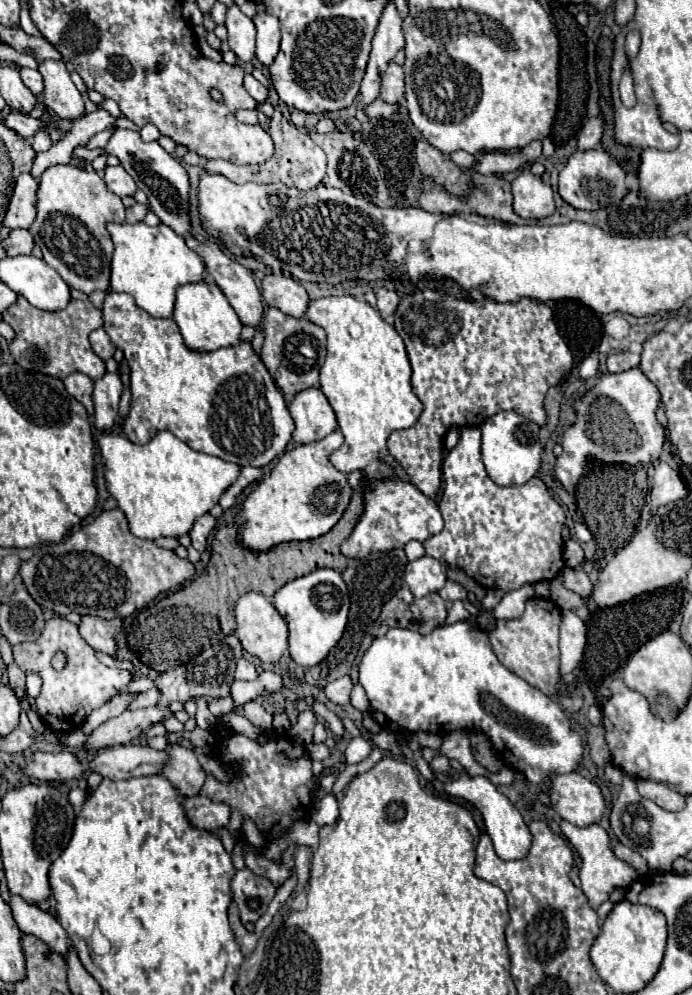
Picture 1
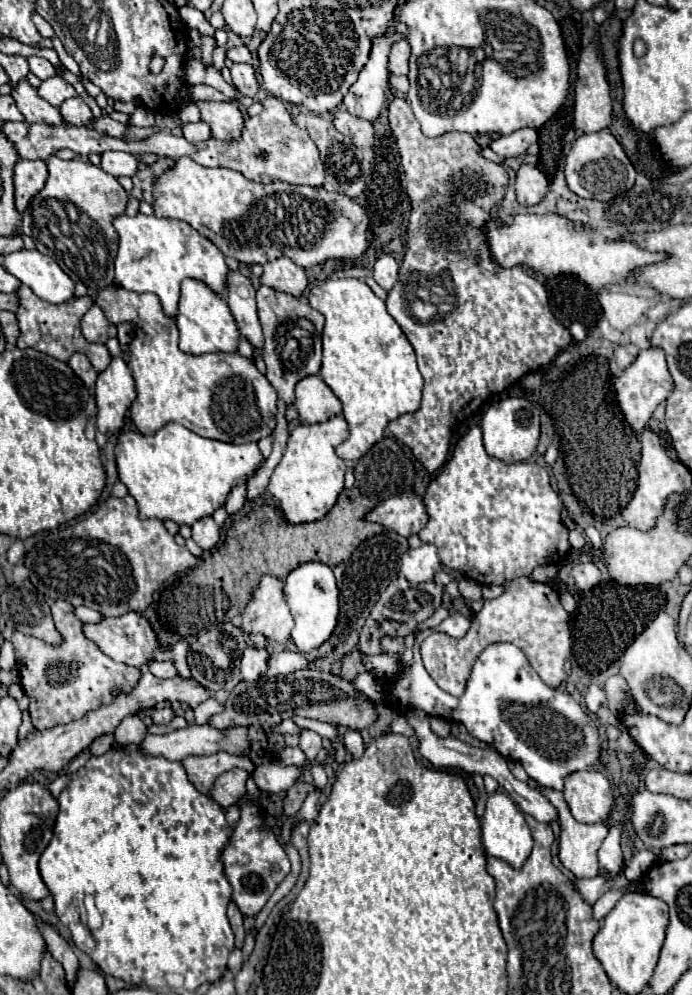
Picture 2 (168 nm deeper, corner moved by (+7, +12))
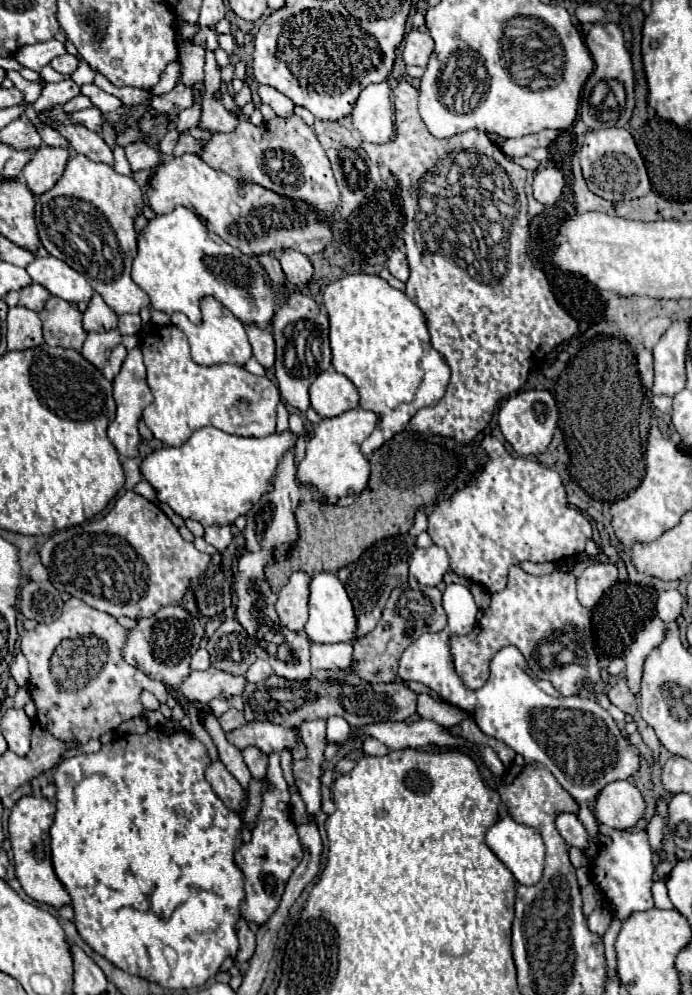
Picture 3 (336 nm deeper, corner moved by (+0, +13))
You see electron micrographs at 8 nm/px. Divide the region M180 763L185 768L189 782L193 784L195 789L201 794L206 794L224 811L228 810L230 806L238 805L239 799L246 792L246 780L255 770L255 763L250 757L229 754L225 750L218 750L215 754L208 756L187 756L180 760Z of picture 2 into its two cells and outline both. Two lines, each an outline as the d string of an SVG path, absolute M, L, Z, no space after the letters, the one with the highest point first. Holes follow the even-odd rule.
M218 750L215 754L208 756L187 756L180 760L185 768L189 782L193 784L201 794L207 794L215 783L215 779L233 768L241 768L247 773L253 773L255 763L250 757L229 754L225 750Z
M241 768L228 770L215 779L215 783L206 795L226 811L230 806L238 805L239 799L245 795L248 777L250 773Z

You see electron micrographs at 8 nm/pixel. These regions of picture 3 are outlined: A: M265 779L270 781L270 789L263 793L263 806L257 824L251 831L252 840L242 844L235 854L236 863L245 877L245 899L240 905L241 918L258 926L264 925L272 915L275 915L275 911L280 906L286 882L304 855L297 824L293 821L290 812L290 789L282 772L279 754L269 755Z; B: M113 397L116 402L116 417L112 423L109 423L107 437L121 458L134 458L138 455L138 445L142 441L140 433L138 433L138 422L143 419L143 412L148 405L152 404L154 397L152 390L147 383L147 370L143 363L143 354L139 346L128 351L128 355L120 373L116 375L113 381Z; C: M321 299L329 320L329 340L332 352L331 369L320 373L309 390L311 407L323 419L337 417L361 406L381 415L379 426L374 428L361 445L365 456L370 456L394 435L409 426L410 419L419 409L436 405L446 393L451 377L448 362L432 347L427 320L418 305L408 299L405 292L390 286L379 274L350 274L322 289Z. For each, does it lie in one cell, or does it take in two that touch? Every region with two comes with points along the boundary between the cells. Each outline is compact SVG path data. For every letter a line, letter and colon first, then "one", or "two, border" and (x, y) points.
A: one
B: one
C: two, border (332, 368), (341, 372), (354, 385), (358, 393), (359, 405)

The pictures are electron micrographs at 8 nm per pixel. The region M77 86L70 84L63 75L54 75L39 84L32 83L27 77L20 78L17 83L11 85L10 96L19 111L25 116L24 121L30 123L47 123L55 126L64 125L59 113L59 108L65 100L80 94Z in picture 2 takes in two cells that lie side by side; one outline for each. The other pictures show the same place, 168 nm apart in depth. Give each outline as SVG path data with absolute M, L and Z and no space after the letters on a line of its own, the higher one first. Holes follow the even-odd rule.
M54 75L37 84L37 93L54 108L60 108L61 104L80 94L77 86L70 84L63 75Z
M27 77L20 78L11 85L10 96L19 111L25 116L24 121L30 123L47 123L55 126L64 125L58 108L54 108L37 93L37 84Z

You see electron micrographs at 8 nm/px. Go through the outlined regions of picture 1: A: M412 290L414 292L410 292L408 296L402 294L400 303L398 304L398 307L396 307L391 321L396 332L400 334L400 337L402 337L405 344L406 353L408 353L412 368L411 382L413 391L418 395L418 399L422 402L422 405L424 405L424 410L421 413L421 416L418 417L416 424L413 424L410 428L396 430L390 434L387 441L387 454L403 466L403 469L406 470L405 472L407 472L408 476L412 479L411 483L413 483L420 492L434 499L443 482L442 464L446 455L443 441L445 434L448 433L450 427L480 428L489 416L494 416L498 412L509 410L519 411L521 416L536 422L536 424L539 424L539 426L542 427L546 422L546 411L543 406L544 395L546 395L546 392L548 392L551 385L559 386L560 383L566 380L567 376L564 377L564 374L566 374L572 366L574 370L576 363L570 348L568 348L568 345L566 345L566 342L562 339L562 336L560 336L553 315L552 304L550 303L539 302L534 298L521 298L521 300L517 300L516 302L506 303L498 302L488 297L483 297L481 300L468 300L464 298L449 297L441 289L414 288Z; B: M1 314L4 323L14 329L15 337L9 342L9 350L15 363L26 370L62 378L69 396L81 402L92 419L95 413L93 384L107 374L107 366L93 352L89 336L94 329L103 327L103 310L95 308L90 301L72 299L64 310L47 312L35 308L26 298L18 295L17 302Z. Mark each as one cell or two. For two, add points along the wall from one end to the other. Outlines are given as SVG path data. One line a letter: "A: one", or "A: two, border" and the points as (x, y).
A: one
B: two, border (62, 378), (73, 371), (79, 371), (94, 380)

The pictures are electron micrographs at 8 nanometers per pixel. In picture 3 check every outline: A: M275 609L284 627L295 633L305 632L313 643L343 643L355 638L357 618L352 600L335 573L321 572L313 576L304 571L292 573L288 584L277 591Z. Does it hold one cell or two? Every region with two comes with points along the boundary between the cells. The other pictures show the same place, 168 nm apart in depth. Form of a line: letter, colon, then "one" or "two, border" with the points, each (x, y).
A: two, border (312, 576), (309, 583), (308, 617), (303, 627), (304, 631)

